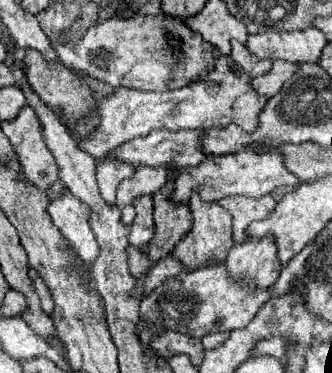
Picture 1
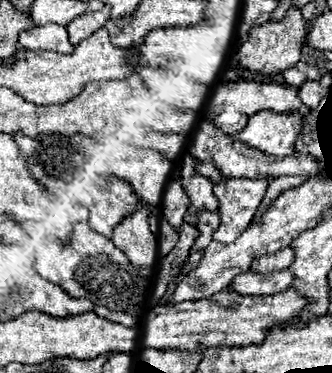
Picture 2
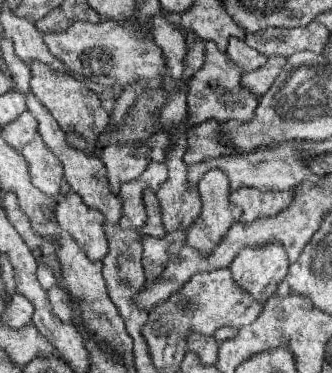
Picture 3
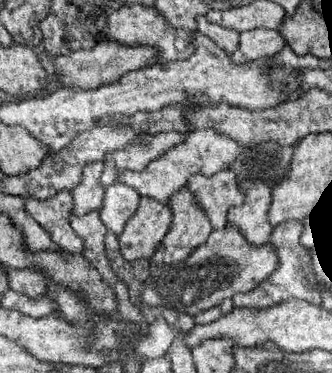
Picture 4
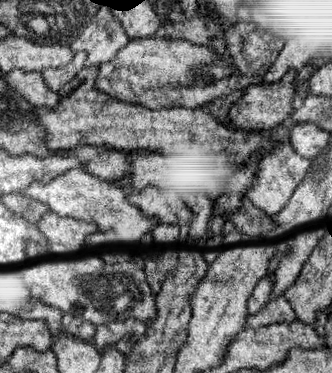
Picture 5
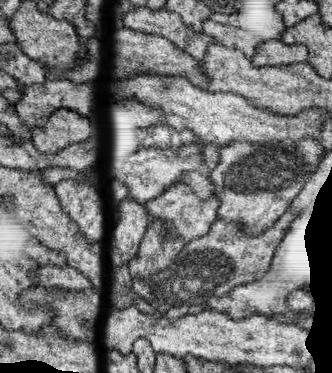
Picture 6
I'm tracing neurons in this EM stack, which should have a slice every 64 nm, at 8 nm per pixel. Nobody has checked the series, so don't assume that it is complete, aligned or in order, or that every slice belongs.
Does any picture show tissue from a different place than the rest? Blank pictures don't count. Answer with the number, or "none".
none

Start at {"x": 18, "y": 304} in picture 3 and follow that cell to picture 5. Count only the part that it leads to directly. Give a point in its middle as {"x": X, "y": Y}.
{"x": 280, "y": 312}

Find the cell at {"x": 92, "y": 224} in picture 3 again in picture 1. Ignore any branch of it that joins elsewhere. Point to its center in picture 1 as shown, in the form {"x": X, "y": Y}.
{"x": 71, "y": 216}

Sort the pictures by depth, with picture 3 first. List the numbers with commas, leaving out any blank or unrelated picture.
3, 1, 5, 4, 2, 6

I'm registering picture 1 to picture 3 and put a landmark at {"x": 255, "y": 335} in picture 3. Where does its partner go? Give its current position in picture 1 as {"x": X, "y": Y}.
{"x": 242, "y": 340}

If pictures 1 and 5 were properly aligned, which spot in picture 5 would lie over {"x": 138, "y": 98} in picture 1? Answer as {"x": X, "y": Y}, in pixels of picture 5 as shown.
{"x": 175, "y": 117}

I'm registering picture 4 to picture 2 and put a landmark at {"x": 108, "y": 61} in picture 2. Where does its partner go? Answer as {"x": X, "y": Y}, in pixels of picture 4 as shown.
{"x": 204, "y": 70}

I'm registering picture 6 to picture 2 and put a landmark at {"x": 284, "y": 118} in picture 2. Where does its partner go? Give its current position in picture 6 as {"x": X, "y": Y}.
{"x": 46, "y": 115}

